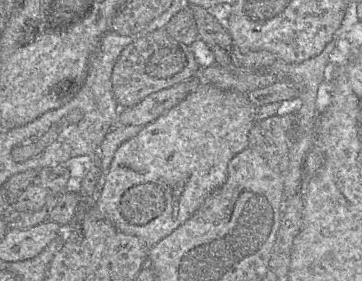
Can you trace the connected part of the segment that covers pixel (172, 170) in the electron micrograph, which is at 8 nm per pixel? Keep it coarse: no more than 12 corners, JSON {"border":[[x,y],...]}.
{"border":[[203,83],[119,146],[99,214],[149,247],[249,147],[248,93]]}

